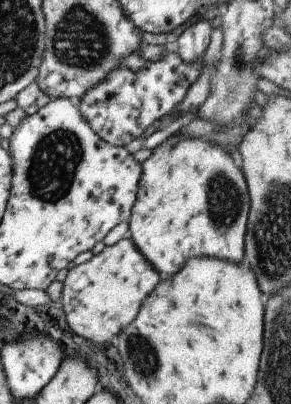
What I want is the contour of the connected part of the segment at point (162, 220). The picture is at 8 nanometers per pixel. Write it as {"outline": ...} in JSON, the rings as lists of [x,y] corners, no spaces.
{"outline":[[[174,133],[141,163],[129,215],[129,238],[158,273],[172,275],[190,257],[208,255],[238,263],[248,213],[242,171],[216,142]]]}

